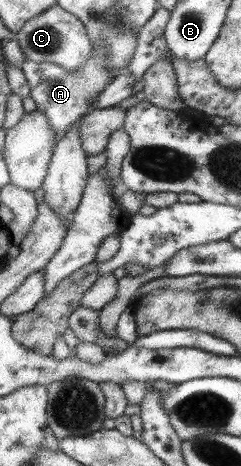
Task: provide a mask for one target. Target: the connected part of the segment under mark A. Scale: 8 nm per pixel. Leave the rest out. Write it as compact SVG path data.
M96 39L94 43L91 43L92 51L88 60L78 69L72 69L72 71L65 71L62 67L55 65L54 63L35 63L29 60L23 60L20 63L20 70L23 72L25 81L29 86L29 97L33 99L36 108L42 111L42 114L47 118L50 126L54 129L57 139L60 135L72 124L77 118L81 119L87 111L91 110L90 99L95 95L99 95L100 91L105 87L106 83L106 41L104 39Z

